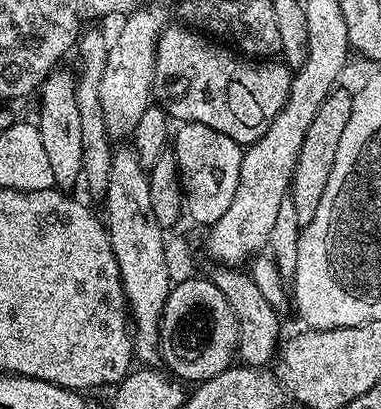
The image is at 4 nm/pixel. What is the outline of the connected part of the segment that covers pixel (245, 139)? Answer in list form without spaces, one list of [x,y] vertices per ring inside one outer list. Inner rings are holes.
[[[179,25],[165,26],[156,42],[155,101],[164,107],[169,119],[176,121],[177,118],[177,123],[206,124],[214,128],[214,132],[222,132],[230,136],[230,140],[234,140],[242,148],[251,146],[264,135],[266,128],[274,120],[274,116],[282,112],[292,87],[293,71],[280,60],[249,60],[217,44],[211,37],[187,25]]]

